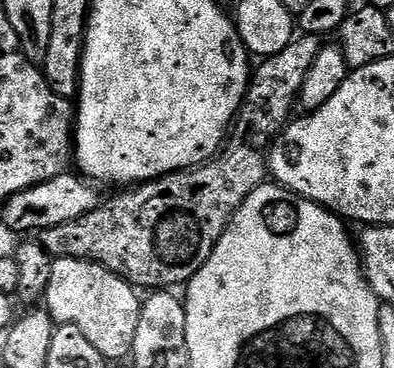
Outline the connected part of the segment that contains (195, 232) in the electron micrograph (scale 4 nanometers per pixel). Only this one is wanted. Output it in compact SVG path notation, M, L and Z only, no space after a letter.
M299 36L299 37L296 37L294 42L289 43L289 45L286 46L286 48L284 48L281 52L277 52L277 56L273 56L272 58L264 58L264 59L262 59L262 61L260 61L258 63L259 66L256 65L254 67L253 73L252 73L252 75L251 75L251 77L247 83L247 97L246 97L243 105L239 107L239 113L235 115L234 123L233 123L233 125L229 131L229 137L226 139L225 145L222 147L222 149L220 149L219 153L216 154L215 157L211 159L211 161L206 162L206 164L204 164L203 166L197 166L197 167L194 167L192 169L183 170L183 171L176 172L173 174L166 174L165 177L156 178L155 181L153 181L153 182L145 182L145 183L136 185L134 187L133 192L120 193L123 195L120 196L119 203L117 203L116 206L112 208L112 210L106 210L106 208L100 208L100 209L94 210L93 212L89 212L85 216L81 216L77 220L73 220L69 224L57 224L57 228L49 228L48 230L42 231L41 238L43 238L43 239L41 239L41 245L42 245L43 249L46 250L47 253L51 255L52 259L56 259L56 258L80 258L81 260L89 260L90 262L96 262L97 264L101 264L105 268L109 268L109 272L113 272L117 276L124 278L126 282L130 282L132 286L134 286L136 288L142 288L142 286L144 286L144 288L145 288L144 291L147 291L147 292L163 292L163 291L166 291L168 288L175 288L175 287L171 287L171 286L179 286L180 285L179 287L182 287L184 284L190 282L192 276L195 275L198 272L198 270L200 270L202 268L202 266L205 265L206 262L209 260L209 256L213 252L213 248L217 244L217 240L221 240L221 236L225 232L225 228L227 227L227 225L230 224L232 216L237 212L237 208L241 208L241 204L245 204L245 200L247 199L247 197L249 195L251 195L252 192L256 190L256 188L258 188L261 185L264 185L264 183L266 183L268 181L269 171L267 169L267 155L270 151L271 144L272 144L272 142L275 141L276 138L279 137L280 134L283 133L283 130L287 126L288 122L292 121L293 113L291 114L291 109L293 109L293 108L296 109L297 99L299 97L299 93L301 92L303 85L305 84L305 76L309 72L309 68L313 68L313 60L317 60L317 56L319 55L320 49L321 49L321 42L320 42L320 39L318 37Z

